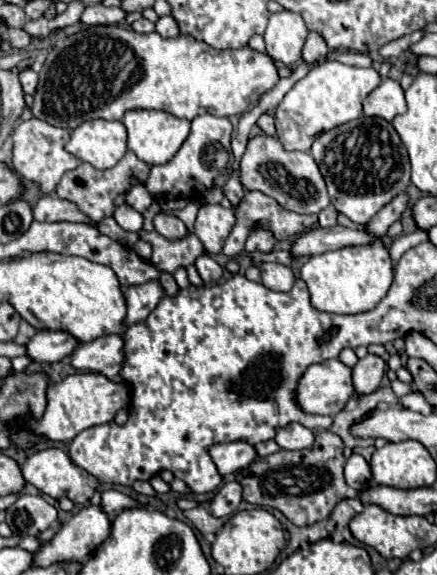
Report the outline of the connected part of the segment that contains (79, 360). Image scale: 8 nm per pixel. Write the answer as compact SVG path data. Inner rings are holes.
M107 335L107 337L99 337L87 345L77 345L75 351L71 353L71 365L79 371L95 371L95 373L103 373L105 377L111 377L113 381L123 381L117 373L119 373L119 365L123 365L123 339L121 335Z

